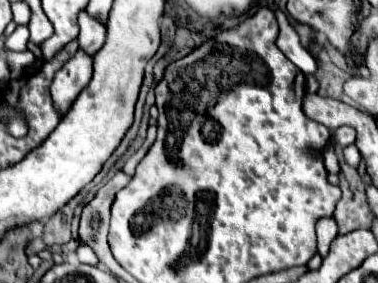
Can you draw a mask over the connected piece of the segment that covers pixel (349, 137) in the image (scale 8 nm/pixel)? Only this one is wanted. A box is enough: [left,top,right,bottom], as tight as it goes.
[333,126,357,146]

